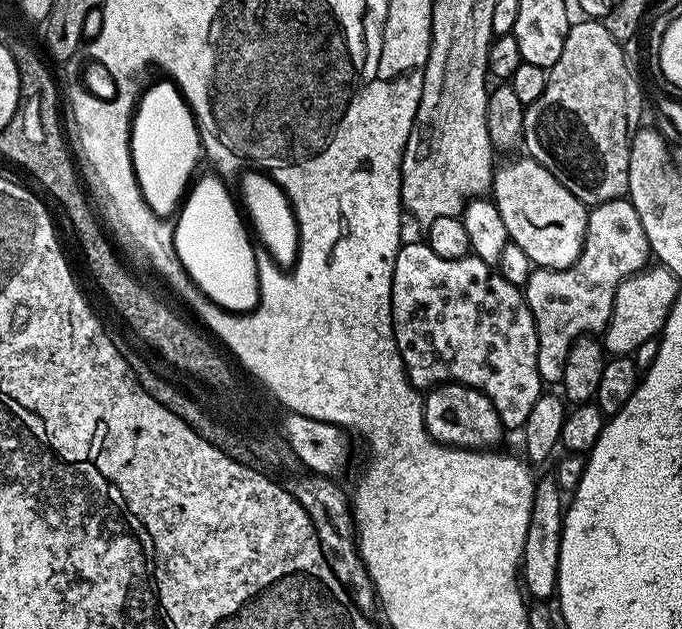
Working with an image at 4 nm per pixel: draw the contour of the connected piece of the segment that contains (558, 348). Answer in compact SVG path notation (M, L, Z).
M621 198L595 205L589 211L584 231L584 245L569 268L537 267L528 275L528 282L523 285L522 291L524 299L528 301L528 309L532 311L532 321L536 327L538 374L545 385L559 385L563 381L566 370L566 354L570 354L572 345L576 343L579 336L600 334L608 327L608 319L612 316L612 307L618 286L627 276L632 276L645 267L649 258L650 249L646 230L642 230L638 210L634 210L631 200Z

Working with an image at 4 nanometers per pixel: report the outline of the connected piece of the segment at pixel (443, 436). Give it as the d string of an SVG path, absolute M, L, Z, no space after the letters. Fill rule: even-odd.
M440 382L427 389L424 396L424 425L426 430L442 444L450 444L457 448L479 448L496 446L502 433L502 425L498 418L498 410L476 388L468 384Z

